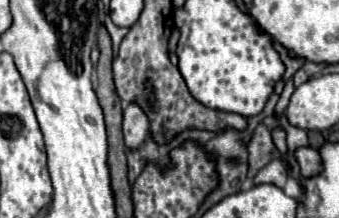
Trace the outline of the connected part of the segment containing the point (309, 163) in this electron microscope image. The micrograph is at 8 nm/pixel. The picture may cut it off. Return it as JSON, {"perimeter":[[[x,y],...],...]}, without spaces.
{"perimeter":[[[305,146],[305,148],[297,148],[295,150],[295,160],[301,168],[301,174],[305,178],[309,176],[315,176],[321,172],[321,158],[319,158],[319,152],[311,146]]]}

